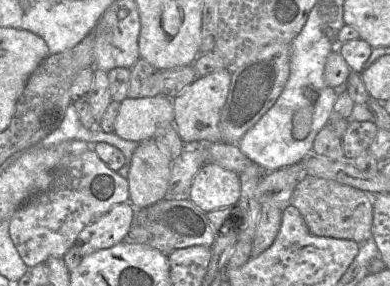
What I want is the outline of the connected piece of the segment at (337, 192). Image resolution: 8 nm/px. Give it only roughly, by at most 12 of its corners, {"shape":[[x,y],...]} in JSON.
{"shape":[[305,174],[290,204],[311,234],[372,238],[370,194]]}

